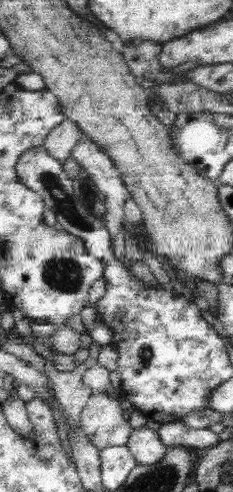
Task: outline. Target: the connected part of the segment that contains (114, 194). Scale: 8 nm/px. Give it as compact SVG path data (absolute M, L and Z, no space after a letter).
M82 131L80 132L78 142L71 150L70 157L73 158L78 165L89 174L89 176L91 176L91 179L95 182L97 188L99 188L99 191L105 194L105 225L107 226L107 230L109 230L109 235L112 239L113 253L117 256L117 258L121 258L121 260L124 261L126 251L124 246L125 230L123 229L123 222L125 220L123 202L127 198L131 198L130 193L126 190L124 183L121 181L119 172L110 160L110 157Z

